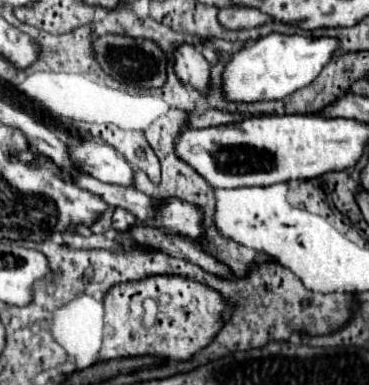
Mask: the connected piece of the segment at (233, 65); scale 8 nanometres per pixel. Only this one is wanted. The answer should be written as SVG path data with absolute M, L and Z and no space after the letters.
M269 33L267 37L261 37L245 45L227 61L221 73L221 91L227 101L235 103L283 99L293 91L309 85L327 65L327 61L335 51L337 51L337 39L329 37L313 39L303 35Z

